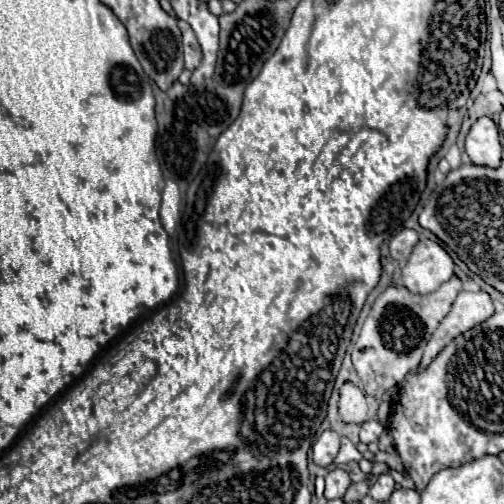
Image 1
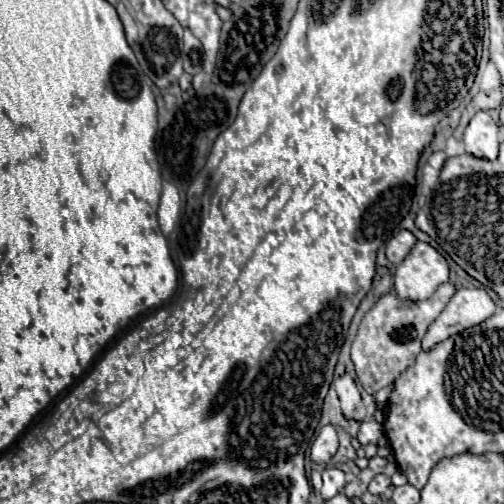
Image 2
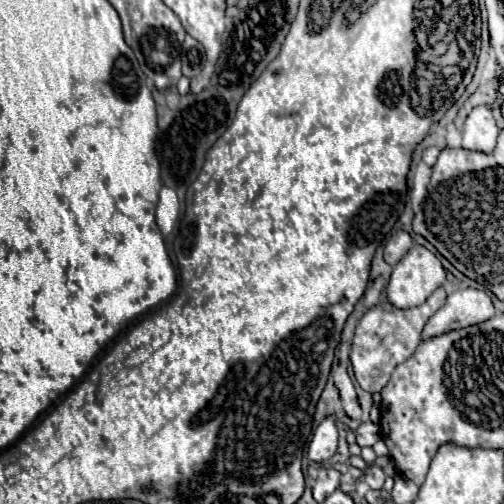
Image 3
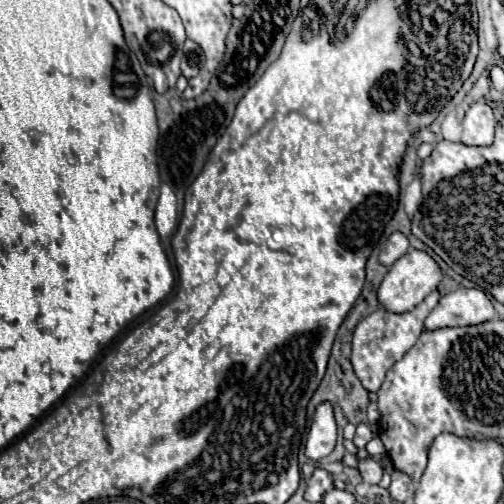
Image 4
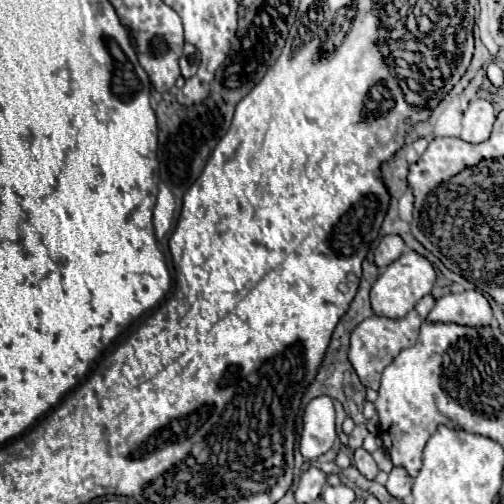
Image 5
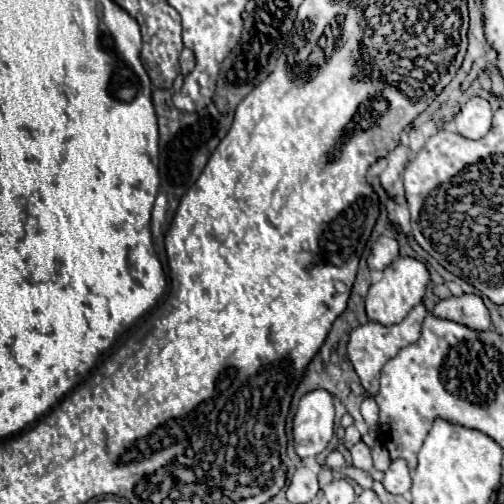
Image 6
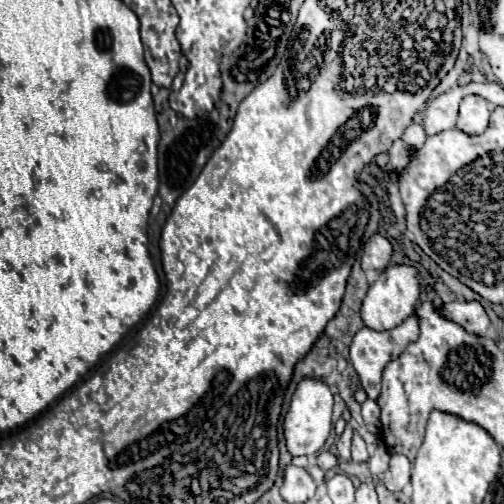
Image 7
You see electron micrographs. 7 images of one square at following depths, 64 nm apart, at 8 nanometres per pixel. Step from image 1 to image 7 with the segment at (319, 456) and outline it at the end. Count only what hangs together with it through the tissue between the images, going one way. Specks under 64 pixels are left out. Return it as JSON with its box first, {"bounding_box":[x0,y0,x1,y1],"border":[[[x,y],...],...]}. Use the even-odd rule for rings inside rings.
{"bounding_box":[284,378,332,456],"border":[[[306,378],[298,384],[290,410],[284,418],[286,446],[292,456],[314,456],[322,450],[324,442],[332,432],[332,402],[332,392],[324,382],[316,378]]]}

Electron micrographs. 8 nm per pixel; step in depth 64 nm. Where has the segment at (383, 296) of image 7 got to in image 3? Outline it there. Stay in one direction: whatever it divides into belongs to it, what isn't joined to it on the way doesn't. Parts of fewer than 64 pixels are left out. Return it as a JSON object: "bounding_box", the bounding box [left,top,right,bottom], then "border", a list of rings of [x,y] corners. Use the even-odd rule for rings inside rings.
{"bounding_box":[388,244,446,308],"border":[[[414,244],[394,266],[388,282],[388,300],[396,308],[412,308],[422,304],[444,282],[446,270],[436,254],[420,244]]]}

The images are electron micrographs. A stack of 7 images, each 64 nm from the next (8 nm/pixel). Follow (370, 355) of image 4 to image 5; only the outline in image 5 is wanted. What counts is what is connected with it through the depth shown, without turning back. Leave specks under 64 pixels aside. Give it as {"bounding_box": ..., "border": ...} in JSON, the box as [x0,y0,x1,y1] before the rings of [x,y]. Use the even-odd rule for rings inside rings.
{"bounding_box":[348,294,434,390],"border":[[[428,294],[424,296],[404,318],[386,318],[386,316],[370,316],[368,320],[360,322],[354,332],[350,334],[350,350],[348,350],[348,358],[360,378],[360,382],[366,386],[366,388],[372,388],[372,390],[378,390],[380,386],[380,378],[382,378],[382,372],[388,364],[392,364],[392,360],[404,350],[404,348],[410,348],[412,344],[416,344],[418,340],[418,332],[420,332],[420,326],[424,324],[428,312],[432,310],[434,306],[434,296]]]}

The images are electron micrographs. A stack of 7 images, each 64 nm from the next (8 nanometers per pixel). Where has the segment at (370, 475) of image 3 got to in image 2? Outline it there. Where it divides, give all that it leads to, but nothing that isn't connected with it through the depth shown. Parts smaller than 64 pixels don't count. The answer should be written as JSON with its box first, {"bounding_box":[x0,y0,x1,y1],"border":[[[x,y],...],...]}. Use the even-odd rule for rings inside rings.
{"bounding_box":[368,474,392,496],"border":[[[378,474],[378,476],[370,482],[368,492],[374,494],[374,496],[382,496],[390,486],[392,486],[392,480],[390,480],[388,476],[384,476],[384,474]]]}

